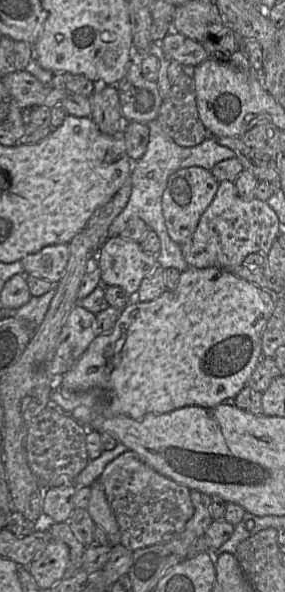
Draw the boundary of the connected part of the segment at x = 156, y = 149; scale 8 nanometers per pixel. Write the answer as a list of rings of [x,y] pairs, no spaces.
[[[157,119],[147,122],[146,125],[149,128],[149,142],[146,151],[139,160],[133,163],[131,195],[126,207],[111,223],[108,229],[108,238],[118,236],[126,227],[129,219],[140,218],[151,230],[156,232],[160,239],[160,251],[157,254],[152,254],[155,255],[158,265],[164,269],[173,267],[183,272],[189,265],[182,255],[180,245],[168,235],[162,212],[162,194],[167,180],[171,174],[179,169],[198,166],[210,171],[218,162],[234,158],[236,155],[228,147],[219,145],[214,137],[207,137],[194,147],[182,147],[163,132]]]

